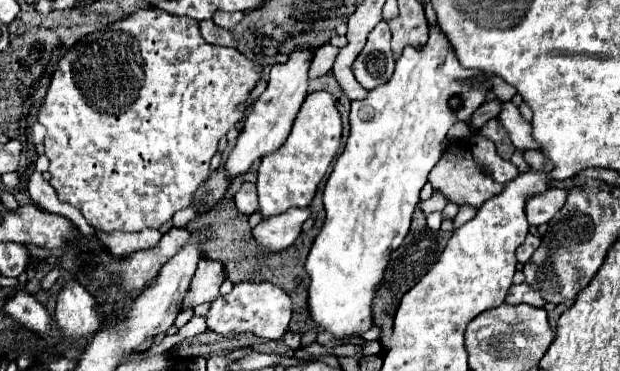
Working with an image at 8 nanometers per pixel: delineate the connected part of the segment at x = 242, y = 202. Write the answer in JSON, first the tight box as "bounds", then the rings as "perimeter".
{"bounds":[234,183,258,215],"perimeter":[[[244,183],[238,193],[234,195],[236,209],[244,215],[250,215],[258,209],[258,195],[256,195],[256,185],[254,183]]]}

